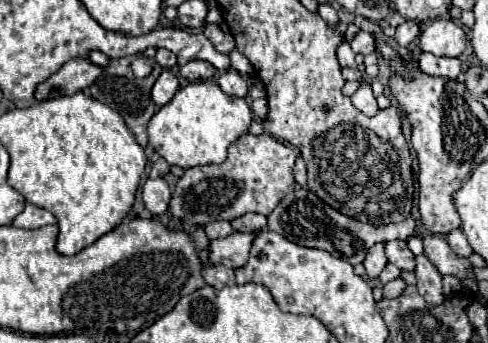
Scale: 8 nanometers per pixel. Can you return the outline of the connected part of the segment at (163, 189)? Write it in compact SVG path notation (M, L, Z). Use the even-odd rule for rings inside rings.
M149 177L143 185L143 203L153 215L163 215L171 199L171 189L163 177Z

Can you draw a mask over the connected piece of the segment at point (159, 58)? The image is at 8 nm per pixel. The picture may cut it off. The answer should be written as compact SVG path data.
M157 49L155 61L157 61L161 67L167 67L167 69L173 69L173 67L177 65L175 53L171 53L171 51L167 51L167 49Z

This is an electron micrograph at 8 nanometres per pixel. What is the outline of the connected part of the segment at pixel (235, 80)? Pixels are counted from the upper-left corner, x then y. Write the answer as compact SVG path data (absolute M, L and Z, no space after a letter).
M227 69L219 75L217 79L219 87L227 93L227 95L233 95L233 97L247 97L247 91L249 91L249 81L245 81L235 69Z

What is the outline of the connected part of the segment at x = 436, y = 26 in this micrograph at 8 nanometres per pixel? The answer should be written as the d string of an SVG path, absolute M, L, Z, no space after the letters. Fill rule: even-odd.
M435 19L423 29L419 37L421 51L429 51L437 57L459 57L465 51L467 37L461 25L453 19Z

